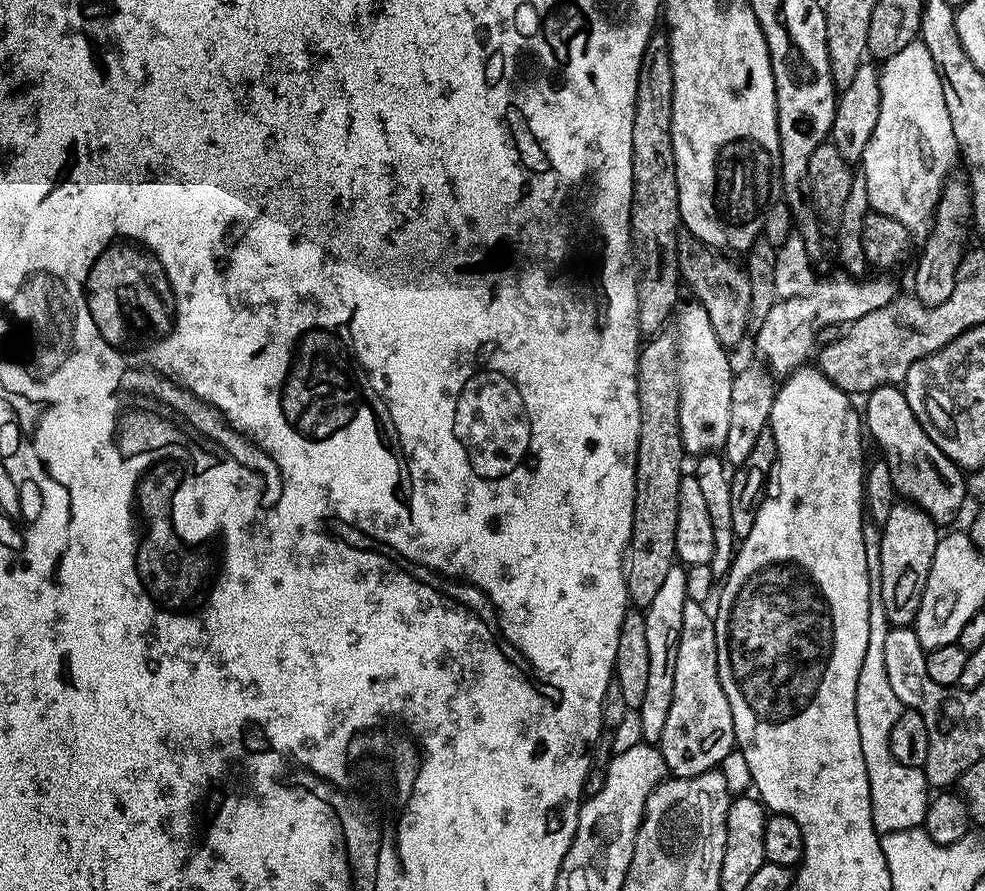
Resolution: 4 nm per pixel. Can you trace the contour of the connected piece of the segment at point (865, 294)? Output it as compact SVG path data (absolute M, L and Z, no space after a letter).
M847 274L832 276L829 280L821 279L813 284L812 291L805 296L777 299L776 304L770 307L762 328L754 336L756 348L760 351L759 359L773 377L783 378L797 368L807 365L808 355L812 352L812 339L823 328L828 328L831 324L851 325L853 320L870 314L870 310L882 310L882 306L896 299L898 289L895 282L887 280L884 277L887 275L884 274L872 275L867 278L857 278Z

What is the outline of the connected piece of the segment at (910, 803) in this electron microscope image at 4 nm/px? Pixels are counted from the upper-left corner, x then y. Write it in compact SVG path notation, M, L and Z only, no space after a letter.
M876 752L876 756L862 756L866 762L866 778L870 782L872 821L877 832L897 832L923 825L930 799L930 785L923 768L902 766L890 752Z

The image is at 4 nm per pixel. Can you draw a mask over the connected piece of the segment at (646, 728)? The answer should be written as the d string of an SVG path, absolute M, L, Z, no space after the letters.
M674 566L666 573L662 587L654 594L650 606L643 609L646 622L646 647L650 650L650 678L646 681L646 694L638 709L642 718L642 734L648 742L659 741L662 726L670 714L670 702L674 702L674 662L678 658L678 638L682 634L682 610L686 610L686 571Z

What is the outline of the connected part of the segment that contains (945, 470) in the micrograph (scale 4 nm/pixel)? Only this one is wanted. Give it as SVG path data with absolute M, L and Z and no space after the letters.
M886 384L867 393L865 400L868 401L862 407L862 424L867 435L869 432L873 442L884 451L882 458L889 464L895 495L915 504L937 525L944 526L966 501L965 473L922 430L914 410L910 410L910 402L906 402L903 387Z

